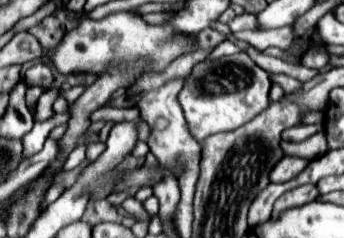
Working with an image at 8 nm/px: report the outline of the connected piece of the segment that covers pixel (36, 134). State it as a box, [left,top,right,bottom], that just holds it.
[22,112,68,158]

